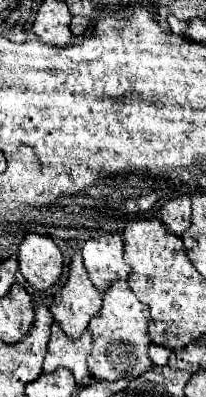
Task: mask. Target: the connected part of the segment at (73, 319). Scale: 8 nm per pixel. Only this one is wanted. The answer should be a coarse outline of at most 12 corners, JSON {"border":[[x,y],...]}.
{"border":[[81,255],[49,311],[77,339],[101,311],[103,293],[91,283]]}

